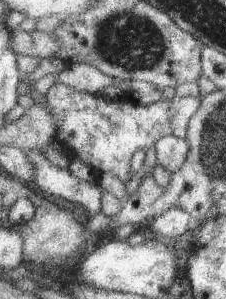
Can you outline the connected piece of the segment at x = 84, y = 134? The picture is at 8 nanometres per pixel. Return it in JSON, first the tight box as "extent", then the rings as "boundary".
{"extent":[46,83,203,184],"boundary":[[[54,83],[46,93],[47,103],[55,119],[57,126],[57,138],[63,145],[67,146],[75,154],[82,164],[87,165],[98,175],[101,172],[111,173],[124,184],[128,184],[131,179],[132,162],[134,154],[138,150],[148,150],[161,138],[174,135],[181,139],[188,136],[188,128],[192,117],[200,110],[203,96],[176,96],[172,100],[159,100],[151,105],[144,106],[136,99],[128,95],[112,94],[104,92],[102,95],[94,95],[86,91],[78,91],[76,88],[68,87],[66,84]]]}

